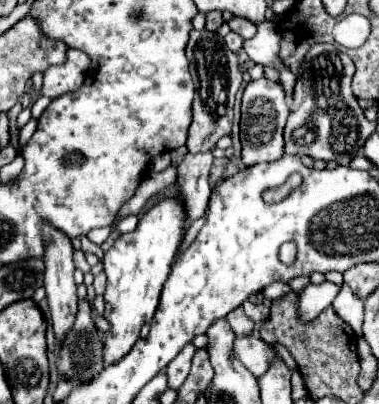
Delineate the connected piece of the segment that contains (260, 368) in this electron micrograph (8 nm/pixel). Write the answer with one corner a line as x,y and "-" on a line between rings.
245,336
245,338
237,338
233,342
233,350
231,354
255,376
259,378
267,366
271,364
271,358
275,356
273,348
269,344
263,344
261,338
255,336

